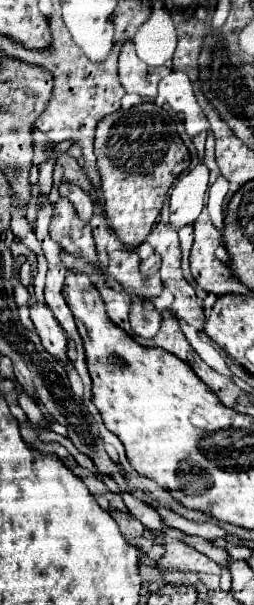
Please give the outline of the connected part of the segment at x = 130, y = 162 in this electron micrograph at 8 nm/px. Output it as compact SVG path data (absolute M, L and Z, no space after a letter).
M142 102L130 110L118 110L102 120L96 128L94 152L110 230L126 250L136 250L156 224L170 186L190 166L190 152L178 136L168 112L152 102Z

